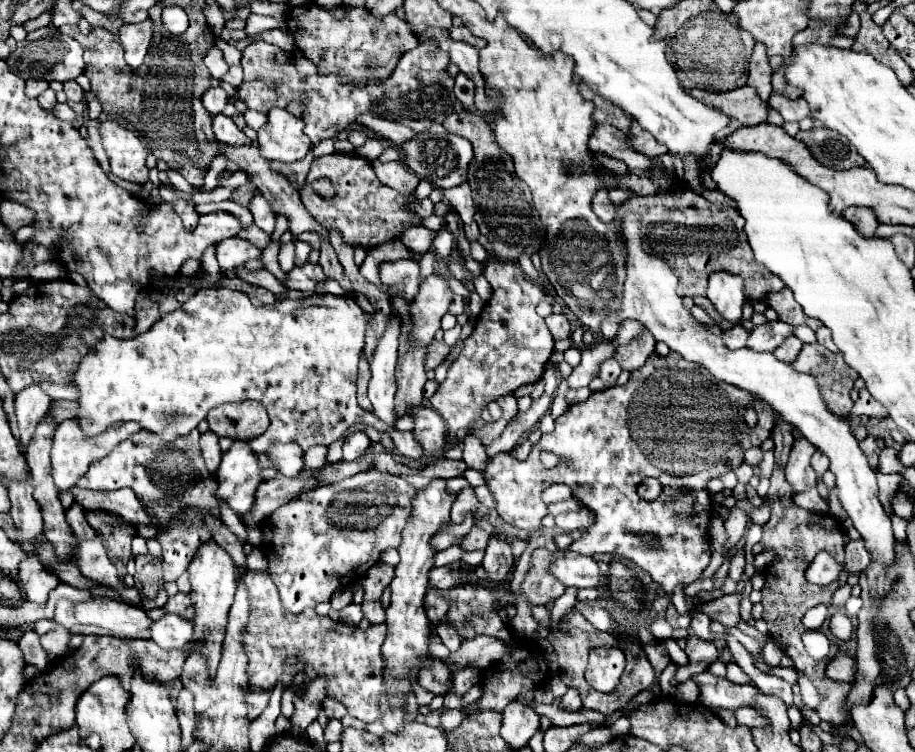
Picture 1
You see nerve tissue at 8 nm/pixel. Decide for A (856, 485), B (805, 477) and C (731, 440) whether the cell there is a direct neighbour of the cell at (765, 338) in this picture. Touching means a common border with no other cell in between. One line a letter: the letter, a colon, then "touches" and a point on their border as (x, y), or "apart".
A: touches (758, 350)
B: apart
C: apart

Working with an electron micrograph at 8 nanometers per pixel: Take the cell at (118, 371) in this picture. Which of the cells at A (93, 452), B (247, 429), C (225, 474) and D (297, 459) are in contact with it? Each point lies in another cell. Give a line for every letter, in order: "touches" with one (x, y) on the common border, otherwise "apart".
A: touches (107, 428)
B: touches (242, 401)
C: touches (250, 447)
D: touches (286, 442)

